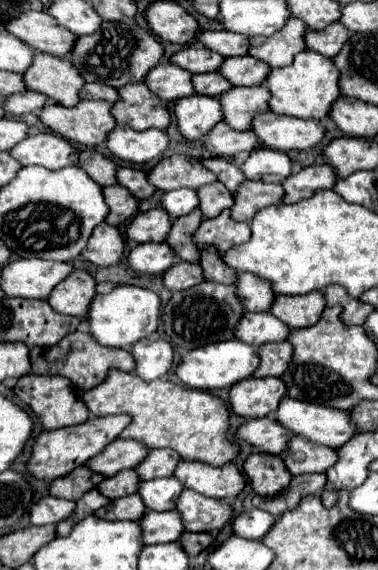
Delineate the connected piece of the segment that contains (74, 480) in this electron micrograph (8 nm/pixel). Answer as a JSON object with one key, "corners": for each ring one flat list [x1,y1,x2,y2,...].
{"corners":[[80,466,76,470,72,470,70,474,62,476,62,478,56,478,48,492,50,496,56,496,56,498,66,498,66,500,78,500,80,496,76,494,84,494,86,490,90,488,96,488,98,482,102,482,104,476,88,470,86,466]]}

